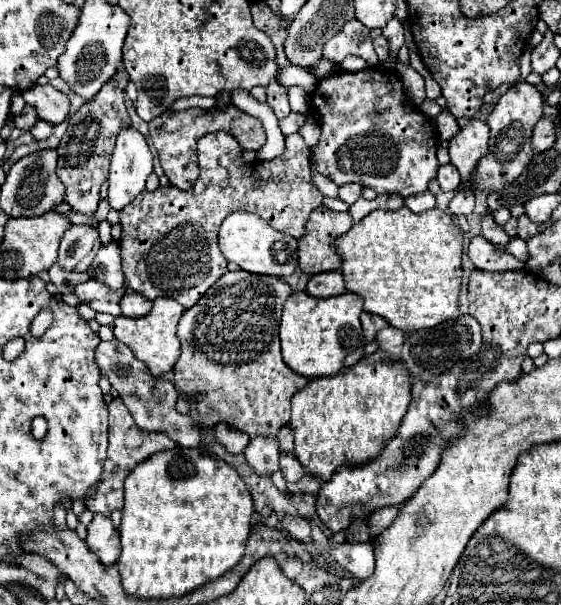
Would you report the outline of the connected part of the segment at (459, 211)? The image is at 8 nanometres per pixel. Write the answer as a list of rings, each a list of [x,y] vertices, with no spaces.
[[[460,189],[456,197],[450,201],[450,211],[454,215],[470,215],[474,209],[474,193],[468,189]]]

